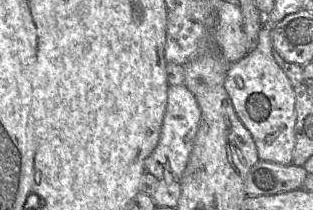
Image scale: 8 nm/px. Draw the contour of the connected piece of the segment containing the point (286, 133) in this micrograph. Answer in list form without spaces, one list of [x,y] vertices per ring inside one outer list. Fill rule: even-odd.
[[[264,22],[256,47],[241,60],[230,64],[224,85],[238,118],[253,137],[260,160],[289,165],[293,163],[296,145],[296,94],[290,79],[275,60],[271,31],[269,24]]]

